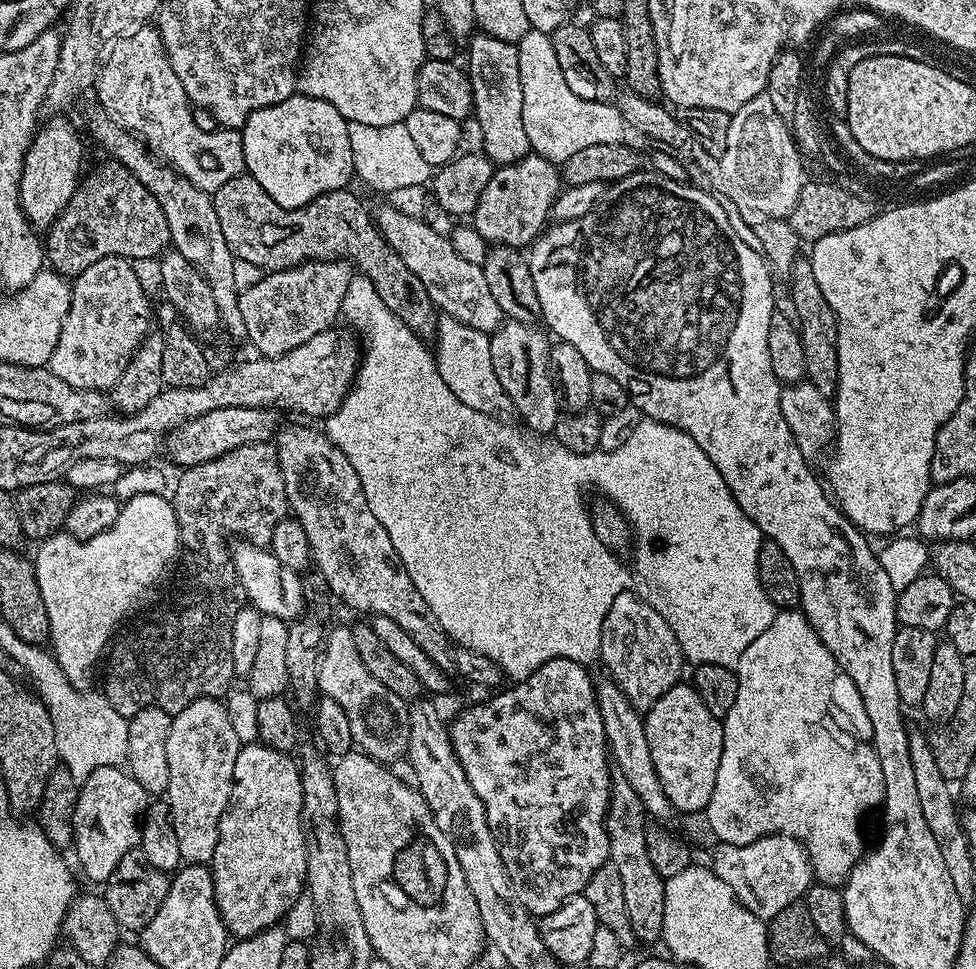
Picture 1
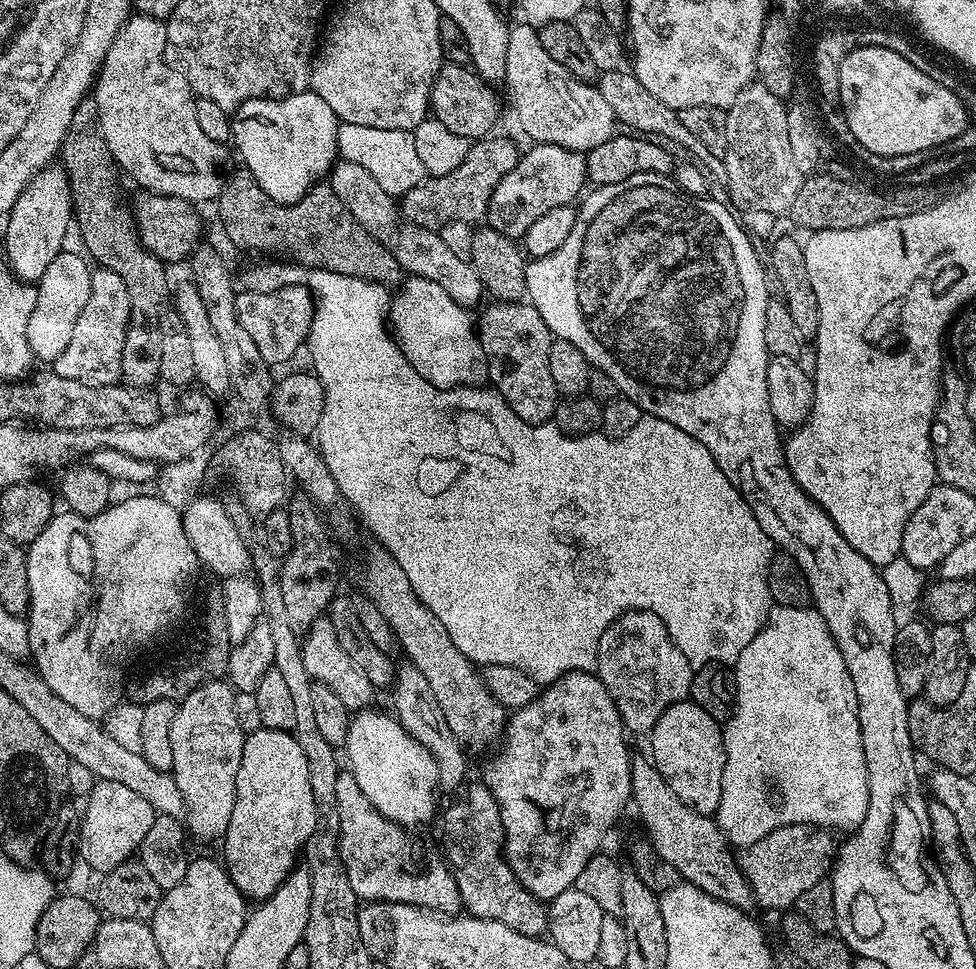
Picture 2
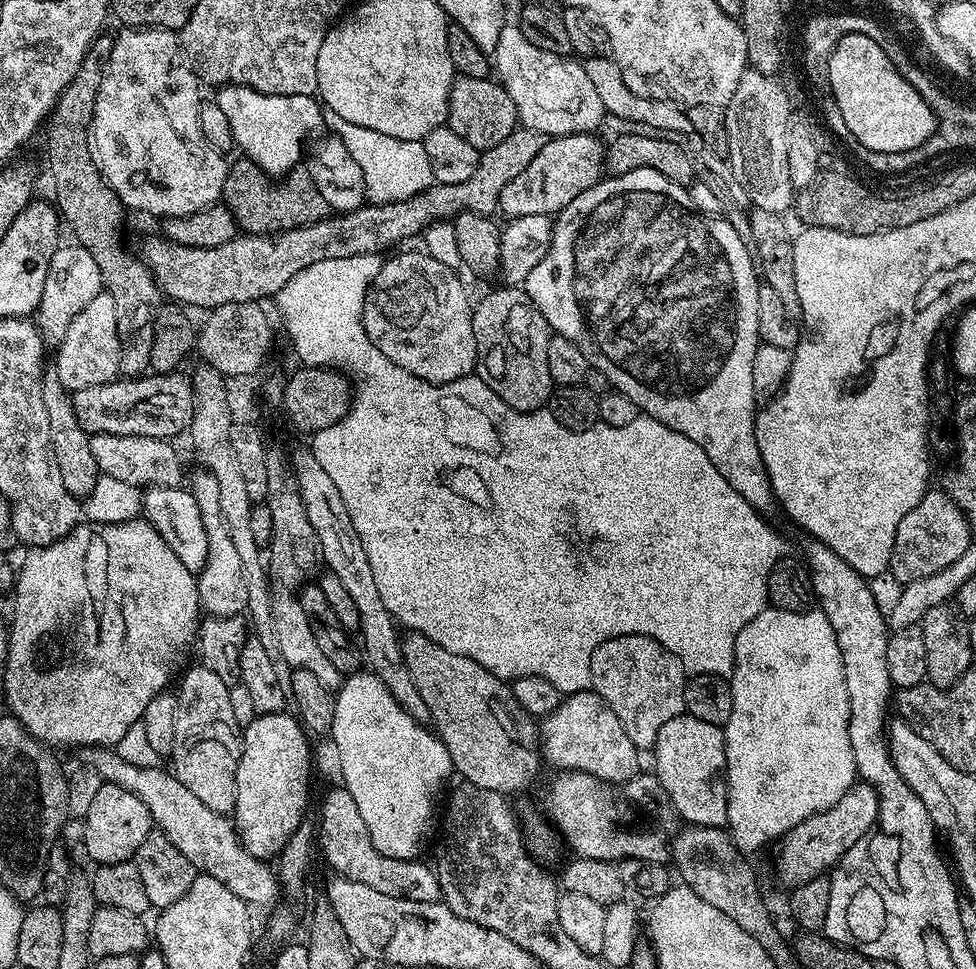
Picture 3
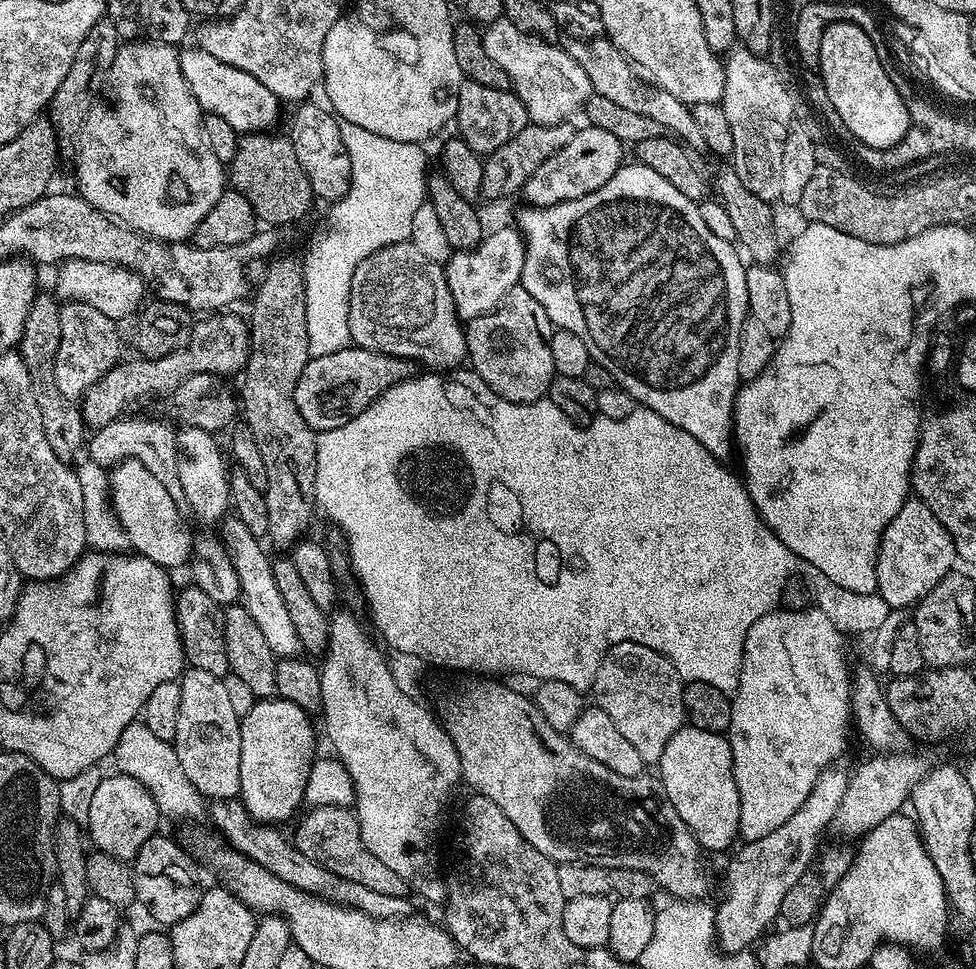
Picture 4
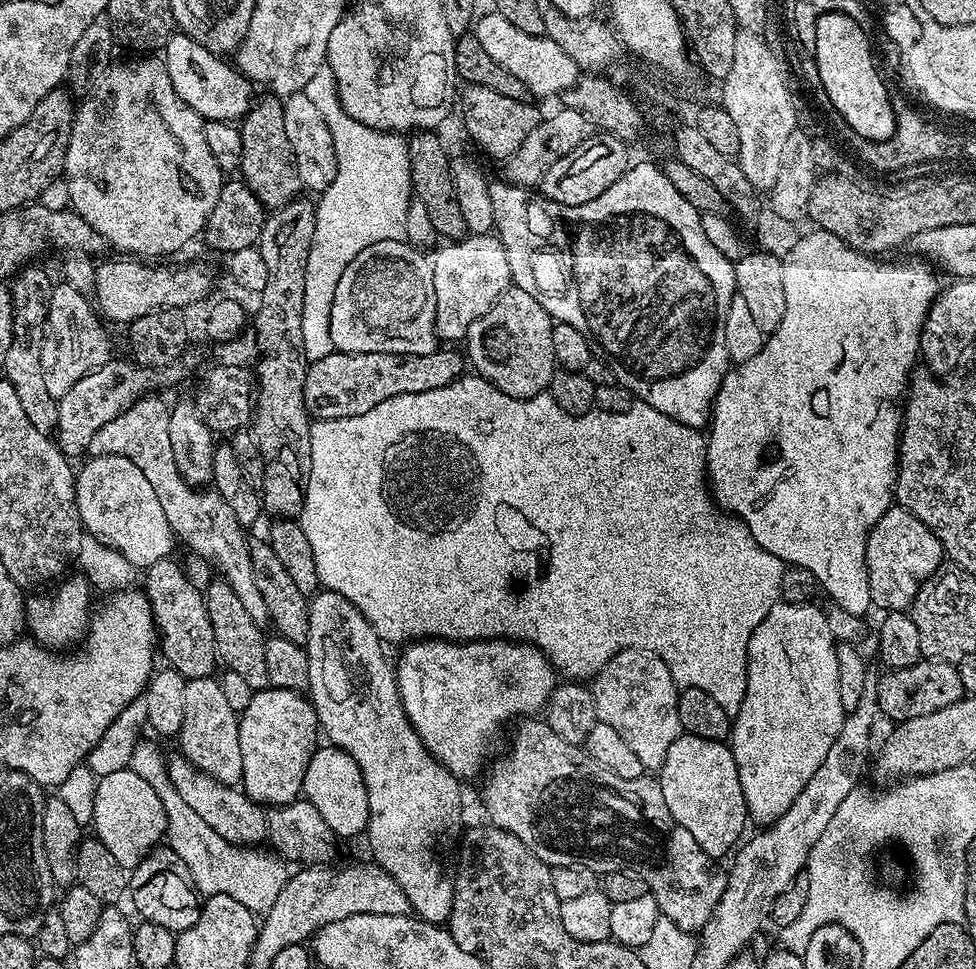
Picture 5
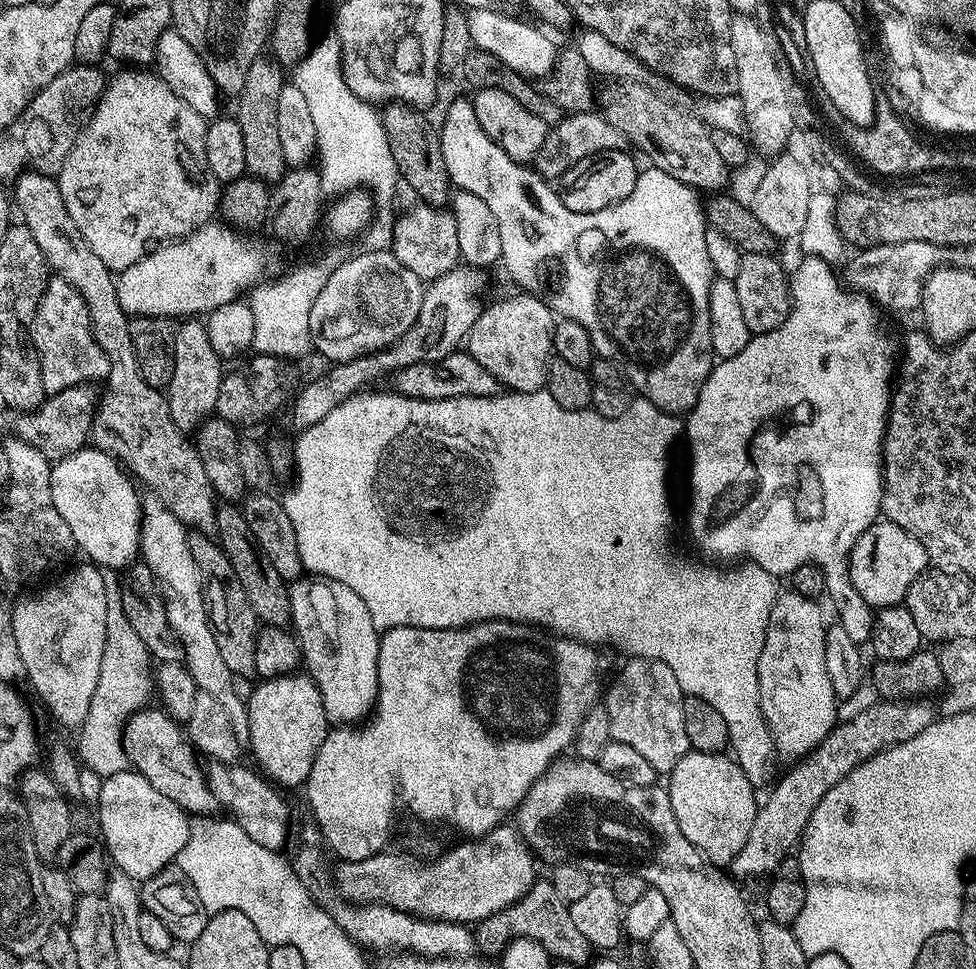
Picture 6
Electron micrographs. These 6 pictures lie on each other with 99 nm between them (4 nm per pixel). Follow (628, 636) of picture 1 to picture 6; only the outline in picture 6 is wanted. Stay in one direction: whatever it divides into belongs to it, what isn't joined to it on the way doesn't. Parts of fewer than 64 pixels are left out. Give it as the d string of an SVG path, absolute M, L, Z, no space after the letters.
M633 656L625 661L620 673L613 678L608 693L606 688L602 696L602 706L610 718L610 734L613 740L626 742L626 746L631 746L636 753L644 755L646 762L650 762L650 766L654 766L658 774L667 774L690 750L686 738L686 722L682 719L684 691L678 686L678 678L674 678L666 662L651 660L645 656Z

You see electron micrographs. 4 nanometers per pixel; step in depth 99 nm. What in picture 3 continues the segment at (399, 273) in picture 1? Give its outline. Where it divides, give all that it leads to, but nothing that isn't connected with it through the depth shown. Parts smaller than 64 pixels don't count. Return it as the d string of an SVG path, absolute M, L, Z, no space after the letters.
M240 158L237 164L233 163L229 167L222 203L234 214L237 229L253 236L270 236L273 232L283 232L285 228L310 224L326 208L322 194L318 194L318 186L314 186L314 178L308 173L307 167L297 166L286 178L277 182L247 158Z

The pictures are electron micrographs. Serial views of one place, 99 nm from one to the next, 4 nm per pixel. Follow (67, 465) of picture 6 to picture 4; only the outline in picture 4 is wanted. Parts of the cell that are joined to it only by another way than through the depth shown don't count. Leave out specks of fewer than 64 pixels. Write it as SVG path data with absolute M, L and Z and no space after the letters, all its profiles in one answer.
M125 458L110 472L110 508L123 528L127 543L133 544L139 555L163 568L175 570L179 564L187 562L191 552L193 555L194 544L192 548L192 536L176 509L177 497L172 497L165 486L165 481L154 478L142 462Z

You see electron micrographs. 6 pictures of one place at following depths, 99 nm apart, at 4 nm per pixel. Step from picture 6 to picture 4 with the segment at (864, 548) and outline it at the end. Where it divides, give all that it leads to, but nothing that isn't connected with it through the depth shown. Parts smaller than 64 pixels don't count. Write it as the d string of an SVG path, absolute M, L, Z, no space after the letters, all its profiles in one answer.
M909 498L880 535L876 592L891 609L909 609L919 604L931 588L938 586L942 577L953 571L955 564L952 563L957 560L952 535L938 522L934 510L919 498Z

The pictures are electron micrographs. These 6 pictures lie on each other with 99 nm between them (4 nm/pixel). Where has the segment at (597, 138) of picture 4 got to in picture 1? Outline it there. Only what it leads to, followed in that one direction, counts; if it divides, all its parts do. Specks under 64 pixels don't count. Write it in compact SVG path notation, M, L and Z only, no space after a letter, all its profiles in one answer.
M535 154L523 156L521 160L512 164L501 164L493 171L490 182L486 182L486 190L482 190L482 198L478 198L478 206L472 211L470 224L489 245L527 249L535 244L545 231L552 215L552 204L561 191L562 172L553 161Z

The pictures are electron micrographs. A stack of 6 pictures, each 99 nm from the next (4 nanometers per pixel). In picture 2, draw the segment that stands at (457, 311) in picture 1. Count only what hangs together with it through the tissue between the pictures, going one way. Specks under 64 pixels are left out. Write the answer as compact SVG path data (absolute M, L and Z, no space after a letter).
M343 158L337 159L330 173L330 187L342 206L346 206L346 210L356 219L358 226L367 230L383 248L388 248L408 276L425 276L430 278L430 282L438 282L438 286L442 286L442 290L446 290L454 302L469 310L475 309L480 299L485 299L484 287L471 263L448 250L439 231L406 226L400 215L397 197L386 194L386 190L378 186L374 174L370 174L366 166Z

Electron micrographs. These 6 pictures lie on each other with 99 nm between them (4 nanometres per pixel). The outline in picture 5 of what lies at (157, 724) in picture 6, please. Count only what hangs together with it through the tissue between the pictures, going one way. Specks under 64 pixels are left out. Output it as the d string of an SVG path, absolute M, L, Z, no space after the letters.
M181 753L174 754L167 757L168 777L178 794L185 799L186 806L193 807L216 834L231 844L239 844L240 847L258 846L267 839L267 811L261 805L245 795L243 789L218 783L205 772L198 771Z

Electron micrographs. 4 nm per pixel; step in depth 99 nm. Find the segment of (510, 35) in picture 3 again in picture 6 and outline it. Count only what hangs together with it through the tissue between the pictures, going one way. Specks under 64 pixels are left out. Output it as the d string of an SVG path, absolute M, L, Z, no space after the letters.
M476 8L467 13L473 45L494 54L494 58L506 62L506 66L510 66L510 70L518 74L529 78L547 77L556 67L558 45L547 36L549 33L543 27L535 23L527 24L524 20L515 20L512 17L515 15L504 10L499 11L495 12L492 8Z

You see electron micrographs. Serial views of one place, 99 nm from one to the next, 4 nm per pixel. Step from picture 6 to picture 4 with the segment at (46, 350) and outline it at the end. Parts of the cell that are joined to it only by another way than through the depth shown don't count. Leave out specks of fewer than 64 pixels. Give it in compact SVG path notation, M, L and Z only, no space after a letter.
M68 302L61 307L60 341L52 362L52 369L58 390L62 390L65 398L75 401L77 398L83 397L84 392L90 390L90 386L94 386L94 382L101 380L121 359L120 336L116 333L116 328L118 328L117 321L106 318L106 314L102 314L102 310L94 310L94 306L89 304Z

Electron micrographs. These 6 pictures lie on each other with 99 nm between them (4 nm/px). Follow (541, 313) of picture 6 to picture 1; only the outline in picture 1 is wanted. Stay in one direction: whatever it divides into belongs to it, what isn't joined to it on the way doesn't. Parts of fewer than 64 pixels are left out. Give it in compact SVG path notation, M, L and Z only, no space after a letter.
M505 319L504 323L491 333L490 362L494 362L494 374L498 374L498 382L502 382L502 390L506 390L515 415L518 414L524 419L523 427L529 433L552 434L555 433L556 423L562 415L562 401L548 362L550 340L543 331L540 333L540 330L535 324Z

